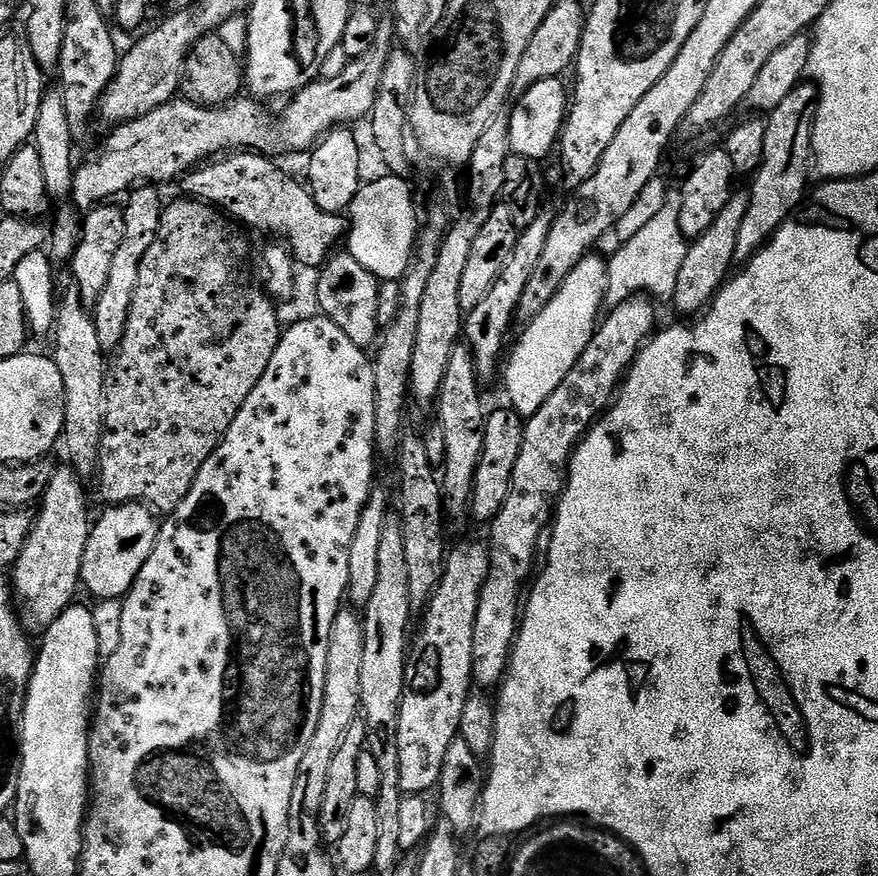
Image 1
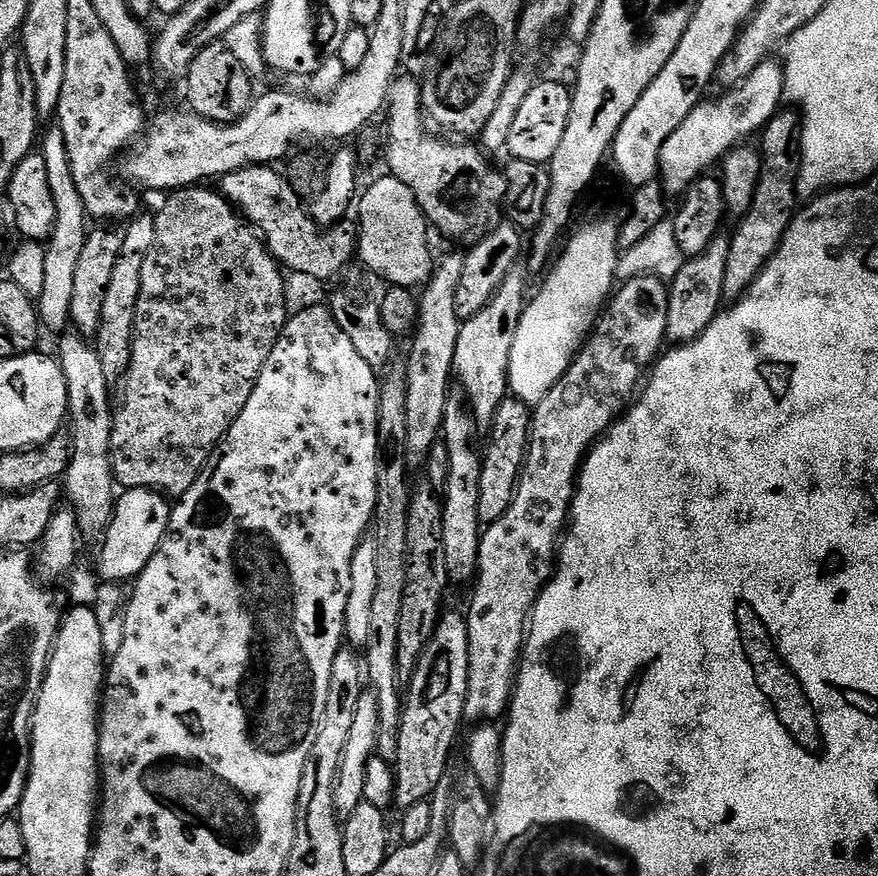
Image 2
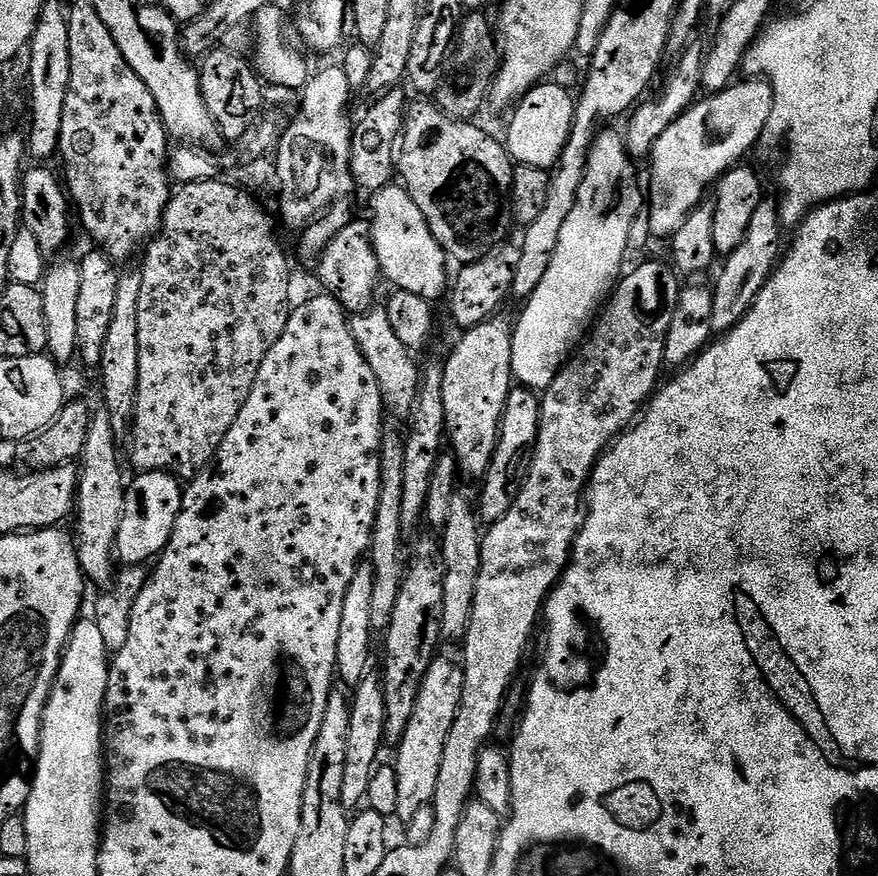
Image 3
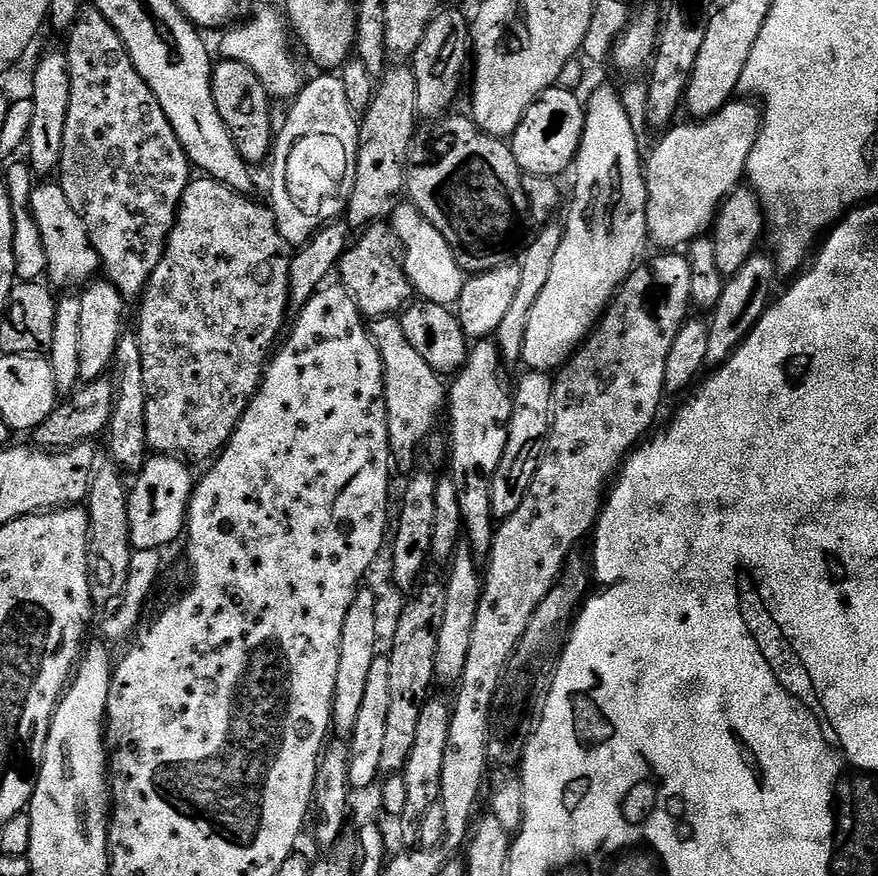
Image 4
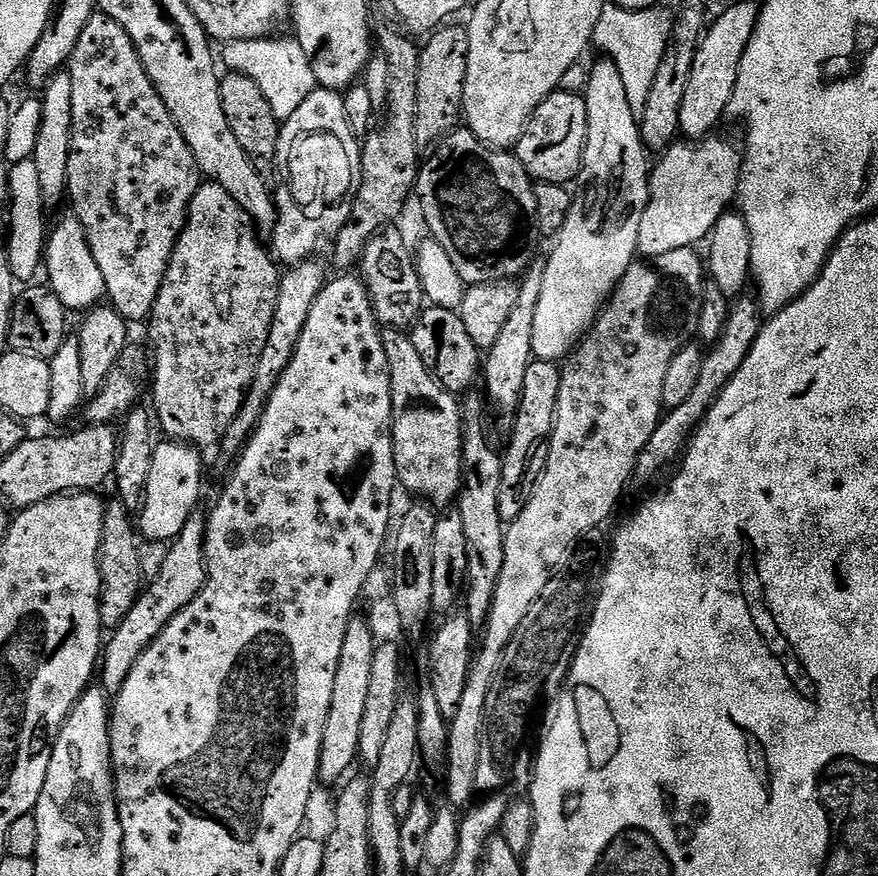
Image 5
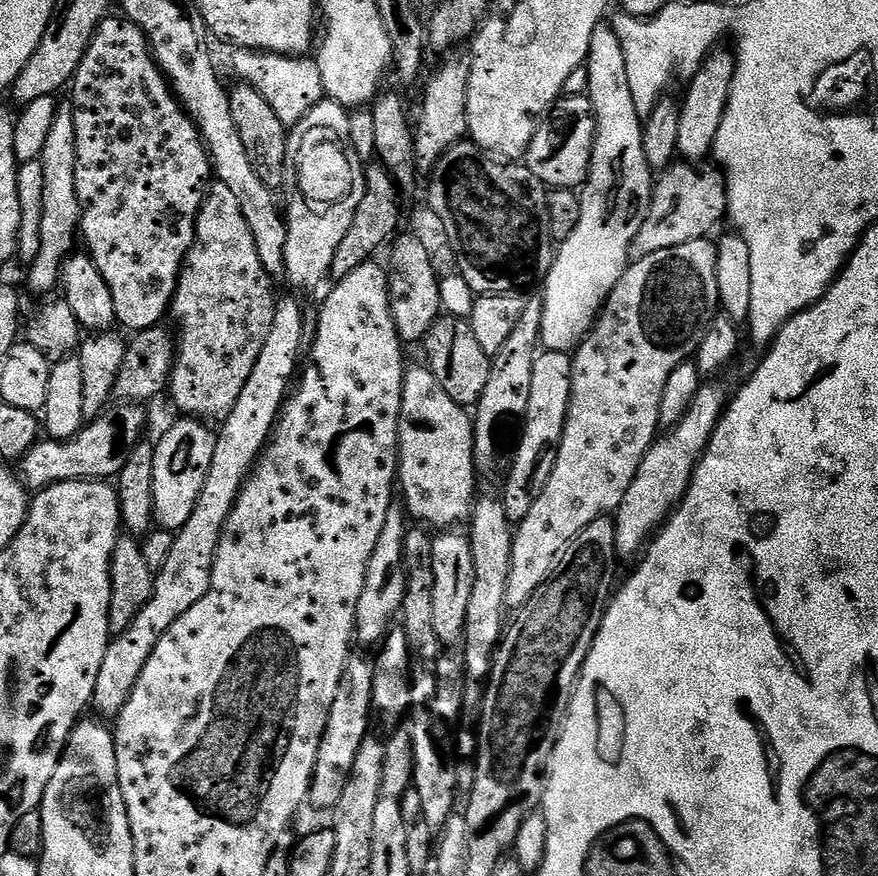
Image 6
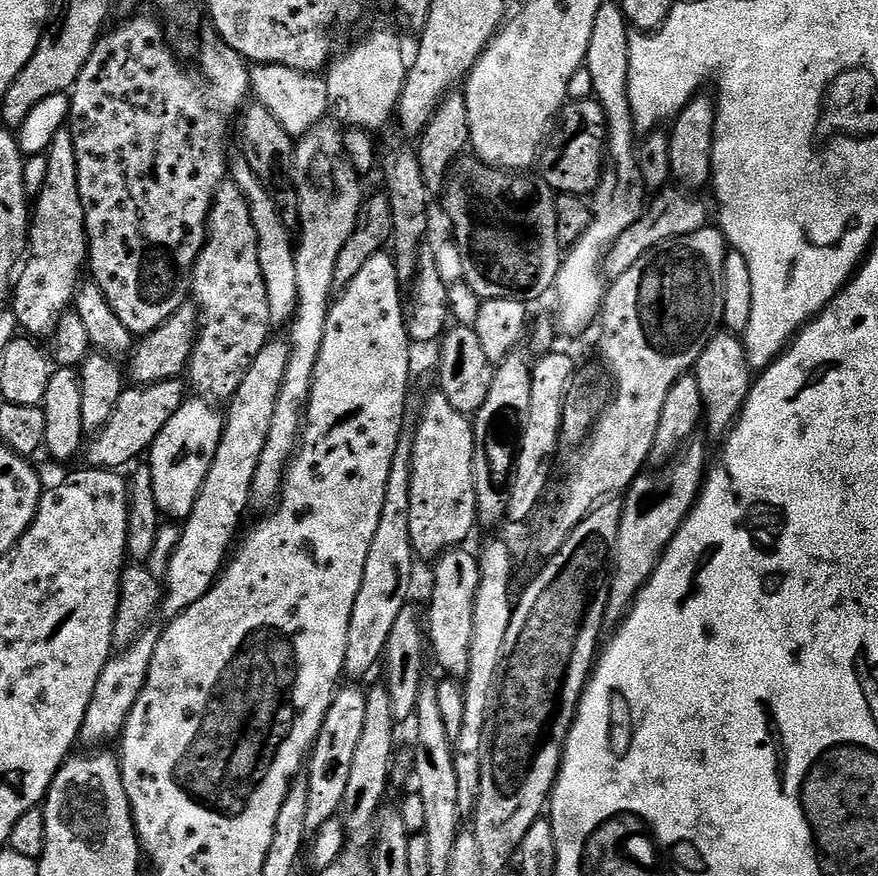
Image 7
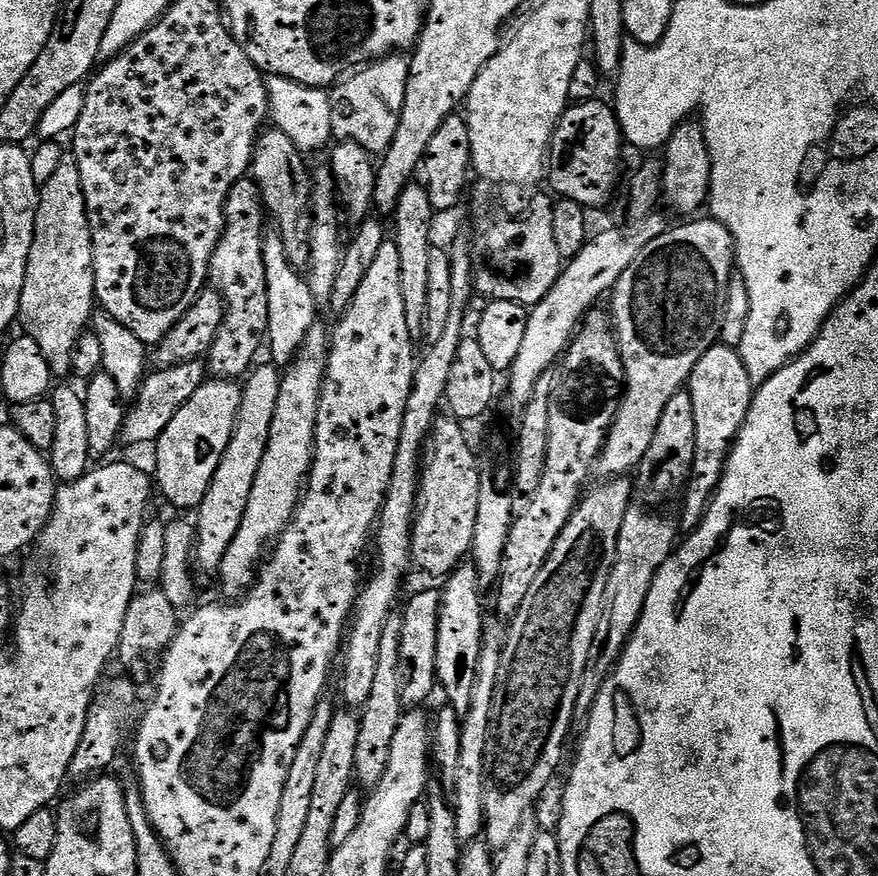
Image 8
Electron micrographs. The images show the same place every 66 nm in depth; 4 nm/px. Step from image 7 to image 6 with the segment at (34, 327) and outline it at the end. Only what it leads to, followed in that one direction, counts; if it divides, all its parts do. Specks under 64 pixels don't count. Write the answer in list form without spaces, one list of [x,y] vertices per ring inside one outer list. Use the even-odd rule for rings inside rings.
[[[64,102],[57,107],[56,117],[50,126],[46,144],[40,155],[42,162],[42,224],[38,256],[28,265],[28,284],[36,292],[48,294],[52,287],[60,284],[60,270],[64,261],[73,255],[72,235],[80,231],[80,207],[78,192],[74,186],[74,166],[76,165],[76,139],[74,138],[74,118],[71,103]]]

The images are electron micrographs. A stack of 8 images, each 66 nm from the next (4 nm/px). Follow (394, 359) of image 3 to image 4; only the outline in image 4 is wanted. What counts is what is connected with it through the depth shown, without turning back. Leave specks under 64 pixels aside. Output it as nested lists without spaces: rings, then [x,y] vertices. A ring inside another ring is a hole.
[[[377,316],[371,321],[372,341],[382,358],[384,367],[384,401],[386,402],[386,418],[388,419],[388,448],[395,463],[411,469],[416,460],[416,451],[424,444],[424,439],[432,432],[432,423],[441,419],[446,408],[446,388],[440,380],[441,373],[435,372],[410,346],[406,333],[402,330],[396,316]]]

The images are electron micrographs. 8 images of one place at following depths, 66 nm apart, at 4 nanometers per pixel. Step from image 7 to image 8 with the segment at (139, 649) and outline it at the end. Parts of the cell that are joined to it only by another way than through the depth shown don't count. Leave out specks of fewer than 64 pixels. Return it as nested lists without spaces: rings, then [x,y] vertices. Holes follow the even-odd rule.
[[[127,675],[116,676],[109,682],[108,688],[101,687],[92,697],[92,705],[86,718],[86,730],[82,730],[82,742],[78,742],[78,750],[74,750],[74,758],[68,767],[68,775],[76,782],[87,782],[101,774],[116,760],[120,746],[124,742],[124,716],[132,712],[136,704],[138,685]]]

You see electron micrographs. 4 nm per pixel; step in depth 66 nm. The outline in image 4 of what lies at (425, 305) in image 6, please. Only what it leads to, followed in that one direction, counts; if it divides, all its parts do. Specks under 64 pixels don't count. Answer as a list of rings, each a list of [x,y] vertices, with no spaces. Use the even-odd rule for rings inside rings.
[[[377,222],[369,224],[363,229],[360,241],[349,243],[348,249],[340,257],[338,265],[339,283],[354,298],[361,316],[365,318],[375,318],[377,316],[396,316],[413,299],[414,291],[412,284],[404,272],[404,265],[398,255],[397,245],[394,243],[394,233],[387,223]]]

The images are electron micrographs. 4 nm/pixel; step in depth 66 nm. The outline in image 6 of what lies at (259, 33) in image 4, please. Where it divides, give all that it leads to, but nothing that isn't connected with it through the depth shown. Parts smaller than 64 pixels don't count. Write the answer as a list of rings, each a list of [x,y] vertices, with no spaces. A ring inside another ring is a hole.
[[[235,49],[233,51],[232,66],[239,81],[257,89],[266,102],[274,109],[274,114],[285,127],[291,128],[298,123],[316,104],[325,97],[322,86],[321,71],[313,59],[307,57],[282,56],[273,52],[258,52],[252,49]]]

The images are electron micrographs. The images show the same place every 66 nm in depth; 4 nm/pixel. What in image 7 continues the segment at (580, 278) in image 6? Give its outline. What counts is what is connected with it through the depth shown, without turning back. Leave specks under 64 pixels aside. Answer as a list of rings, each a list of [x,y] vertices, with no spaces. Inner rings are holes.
[[[605,2],[594,18],[594,34],[590,34],[586,73],[592,83],[591,95],[600,101],[608,123],[608,143],[604,171],[600,184],[590,196],[590,219],[588,228],[580,235],[573,248],[567,249],[560,272],[556,275],[556,312],[554,324],[564,336],[580,336],[588,327],[597,323],[602,312],[605,281],[601,278],[604,255],[617,240],[646,211],[646,189],[640,182],[640,171],[636,165],[638,136],[628,101],[628,79],[630,78],[630,25],[625,20],[619,3]]]

